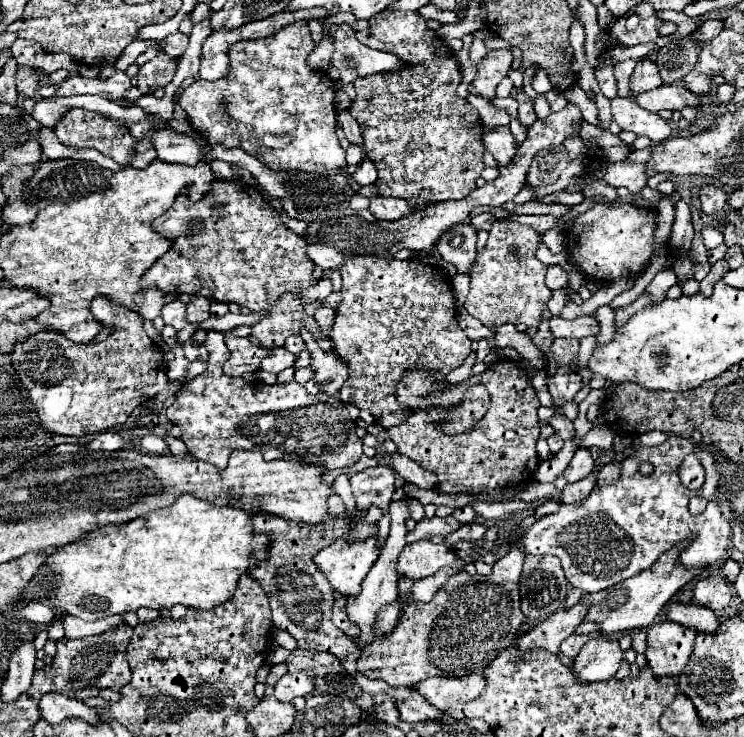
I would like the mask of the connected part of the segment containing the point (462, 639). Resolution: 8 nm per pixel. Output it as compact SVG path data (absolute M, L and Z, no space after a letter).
M511 543L509 553L493 565L489 575L479 577L457 571L429 603L413 603L413 599L409 599L413 579L399 577L399 599L405 599L401 623L397 623L385 639L375 639L361 649L357 671L371 679L383 679L393 687L411 687L427 677L463 677L465 673L483 671L515 641L525 621L519 599L523 561L525 551L521 551L517 543Z

